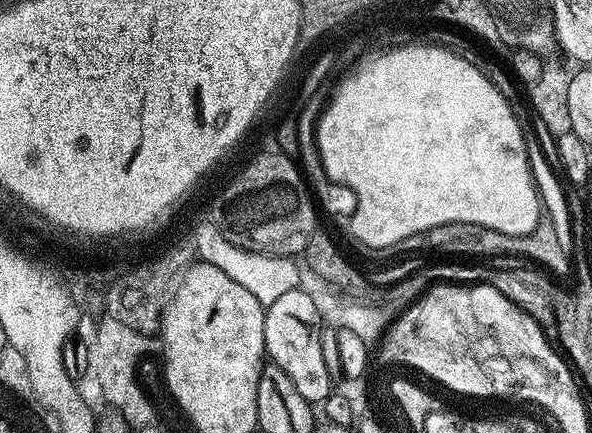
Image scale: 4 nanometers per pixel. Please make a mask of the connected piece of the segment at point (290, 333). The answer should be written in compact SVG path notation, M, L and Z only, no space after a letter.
M300 287L282 294L265 308L265 350L268 359L291 378L295 390L310 402L324 402L331 393L331 379L323 362L320 334L323 327L317 304Z

